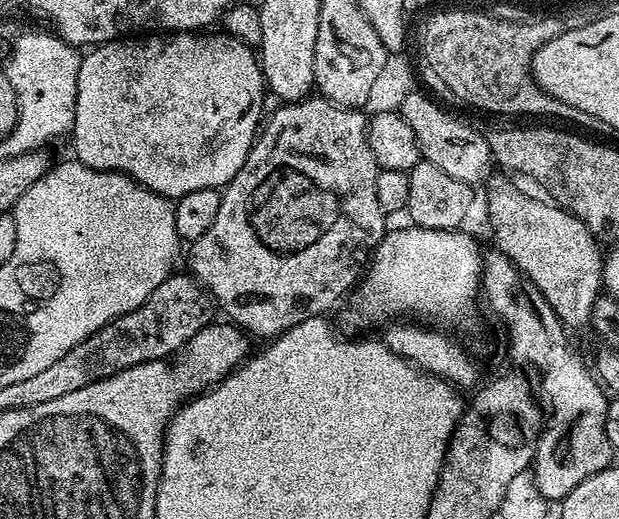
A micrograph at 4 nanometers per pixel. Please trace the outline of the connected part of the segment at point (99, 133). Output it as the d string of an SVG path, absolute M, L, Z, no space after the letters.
M216 31L117 39L85 52L70 132L75 160L91 169L124 173L169 199L190 191L219 190L232 181L261 128L266 86L257 54L236 37L212 32Z

